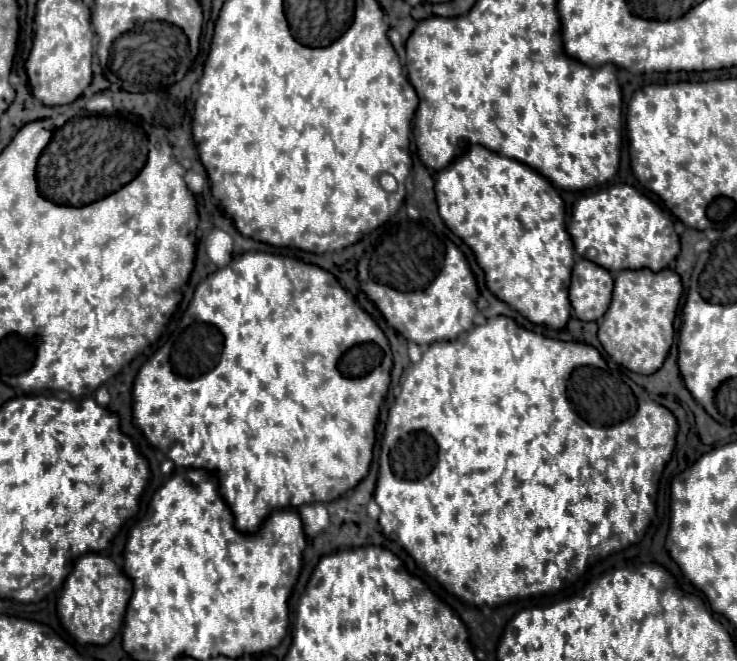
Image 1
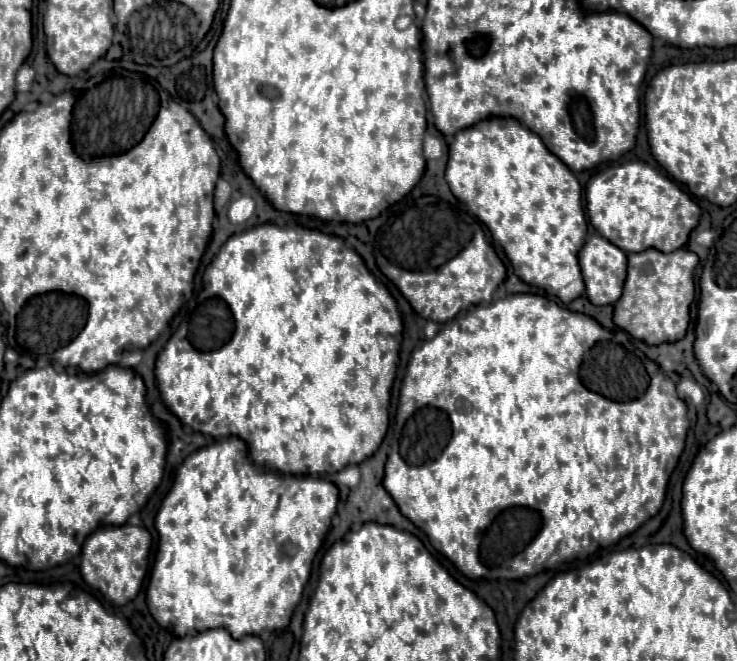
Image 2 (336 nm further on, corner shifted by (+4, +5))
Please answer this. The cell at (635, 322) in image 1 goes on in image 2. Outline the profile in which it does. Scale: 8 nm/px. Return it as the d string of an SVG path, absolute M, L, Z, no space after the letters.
M679 248L669 254L663 254L659 250L629 253L627 280L623 286L623 294L615 304L613 322L621 330L649 346L681 340L689 326L689 306L695 296L693 284L695 266L697 254L685 248Z

